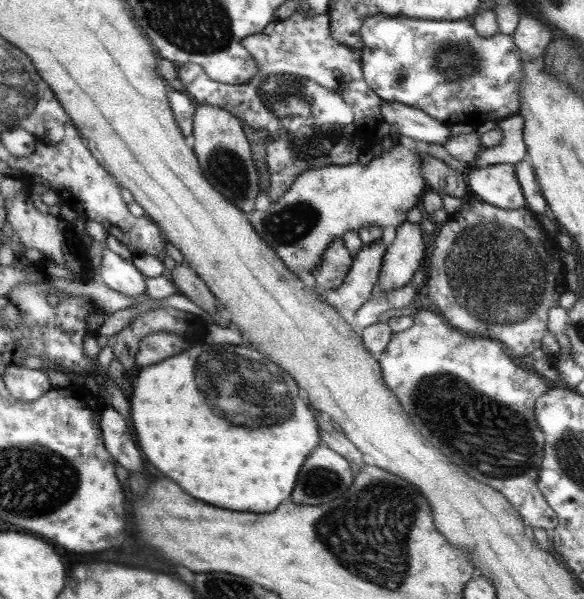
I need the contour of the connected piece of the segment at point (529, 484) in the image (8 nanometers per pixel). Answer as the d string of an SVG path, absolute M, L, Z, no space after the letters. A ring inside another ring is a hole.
M424 305L416 309L410 327L391 333L377 362L387 388L398 398L409 421L425 440L467 472L467 476L499 492L519 514L525 530L543 528L549 533L555 528L558 523L556 514L537 489L543 459L543 434L535 422L534 404L536 398L549 388L544 377L511 362L498 341L464 334Z

